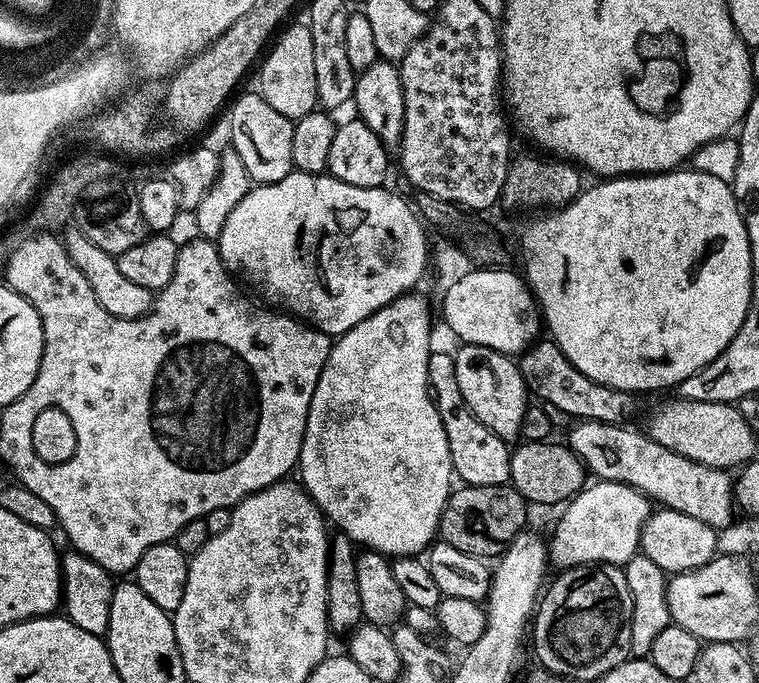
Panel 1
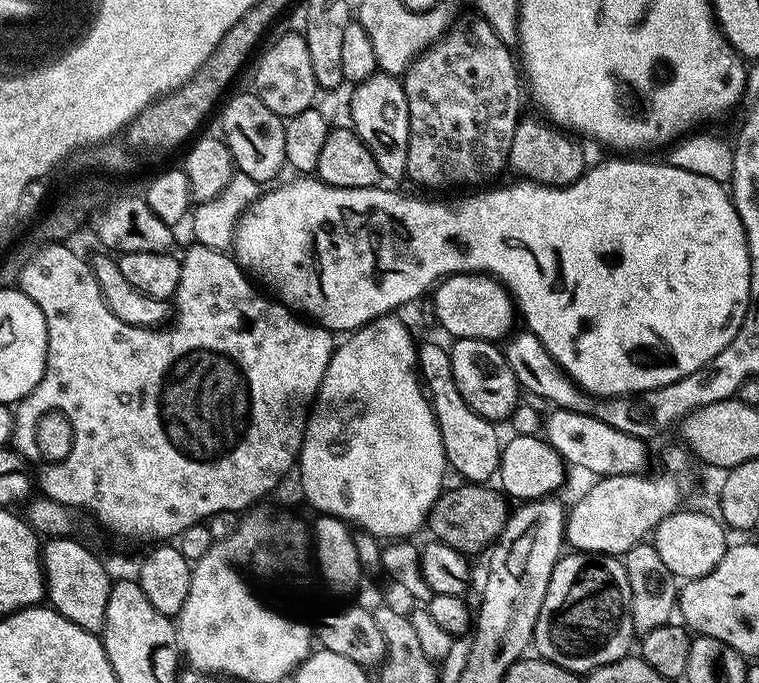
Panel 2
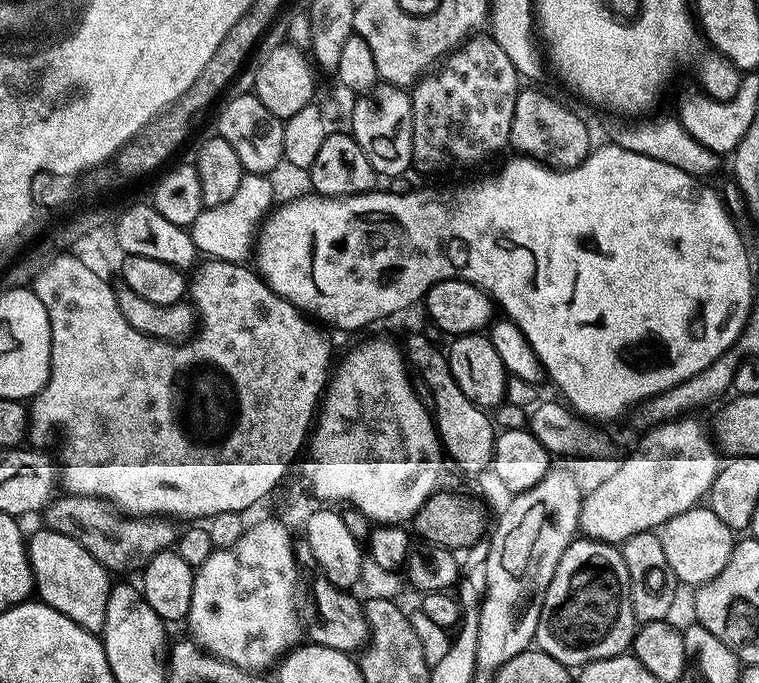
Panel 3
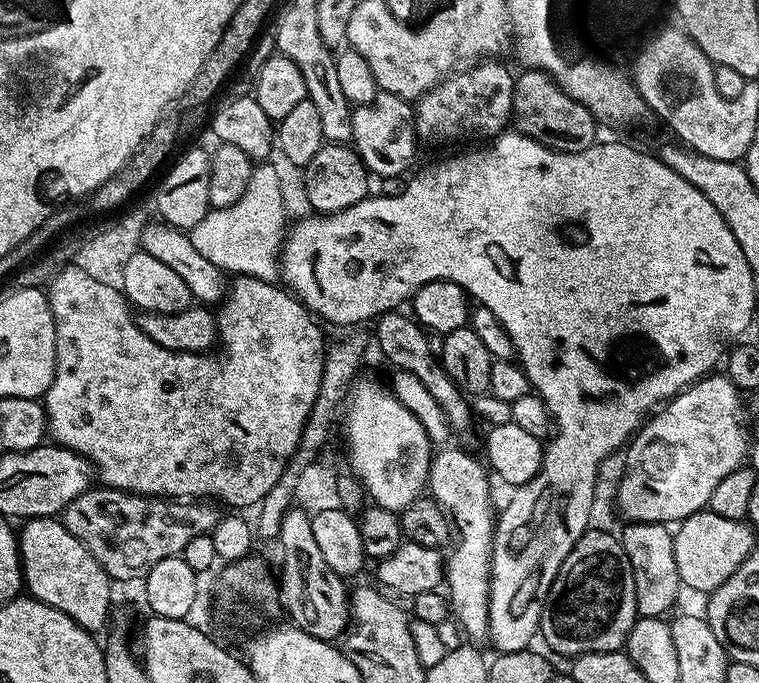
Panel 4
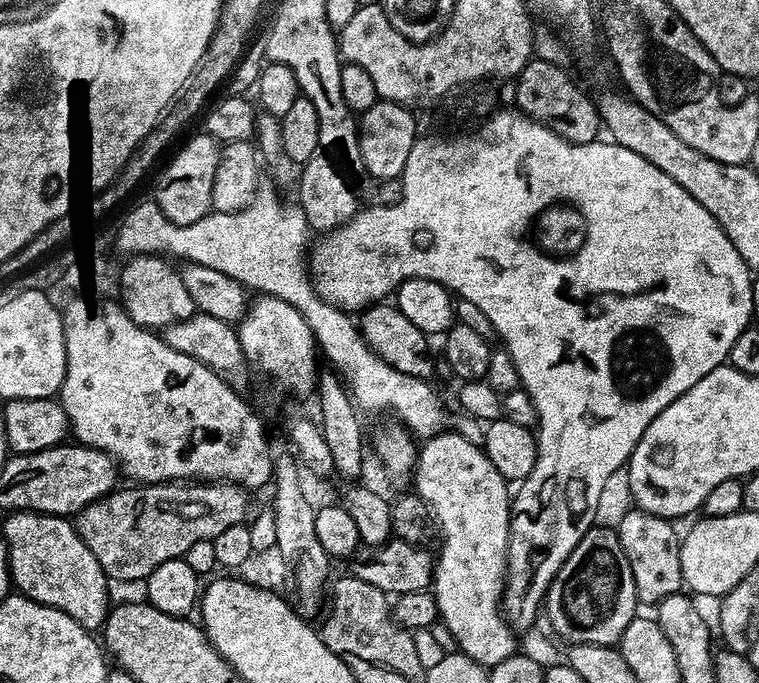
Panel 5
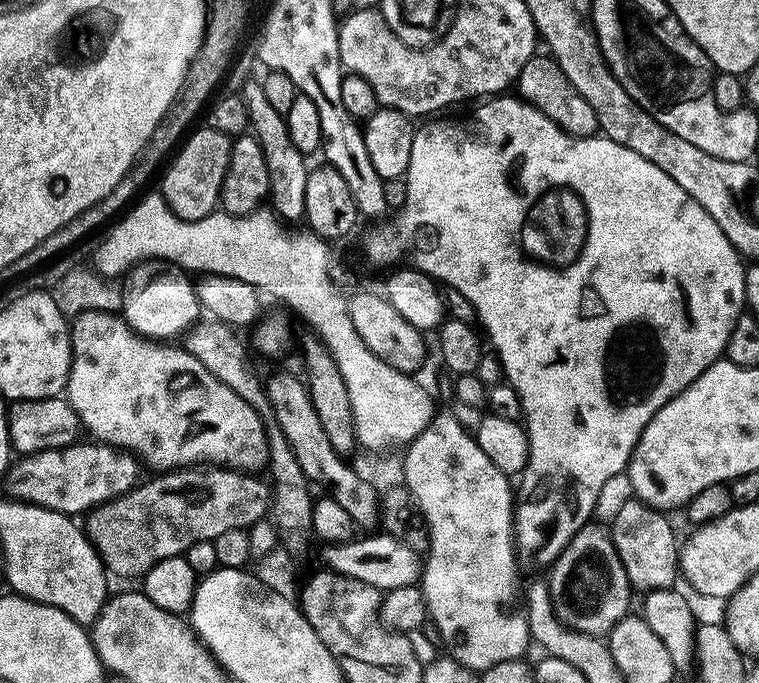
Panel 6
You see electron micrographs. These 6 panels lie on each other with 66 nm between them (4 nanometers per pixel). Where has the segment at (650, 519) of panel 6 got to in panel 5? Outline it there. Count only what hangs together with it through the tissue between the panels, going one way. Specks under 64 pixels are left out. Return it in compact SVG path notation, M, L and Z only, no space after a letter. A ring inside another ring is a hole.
M631 510L619 517L614 531L622 550L626 554L626 562L630 562L630 570L636 587L636 599L641 605L655 606L666 596L681 591L684 575L680 569L680 541L672 529L671 519L655 516L649 512Z

